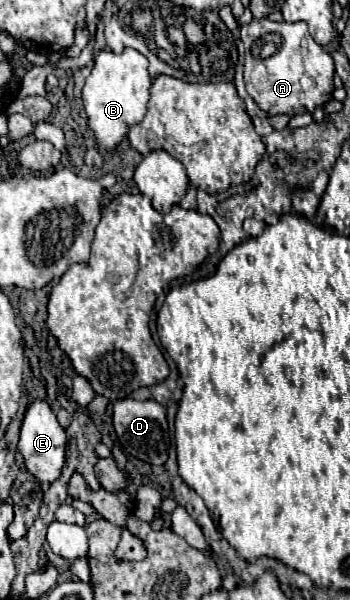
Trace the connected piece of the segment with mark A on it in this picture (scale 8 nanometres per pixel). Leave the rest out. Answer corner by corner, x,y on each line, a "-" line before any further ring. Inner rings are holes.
255,19
241,25
239,37
245,45
245,83
253,101
269,115
313,113
333,93
333,59
313,41
303,21
285,23

